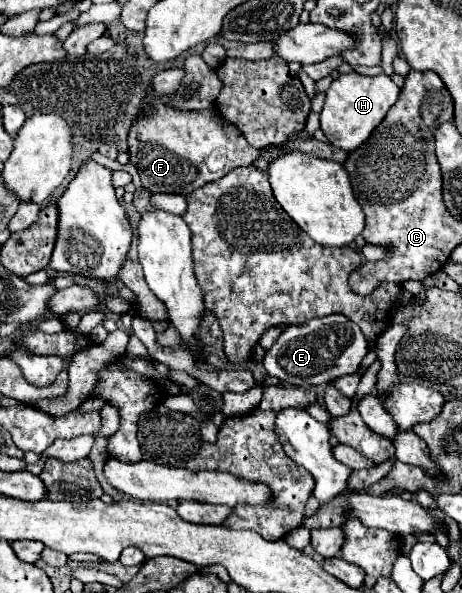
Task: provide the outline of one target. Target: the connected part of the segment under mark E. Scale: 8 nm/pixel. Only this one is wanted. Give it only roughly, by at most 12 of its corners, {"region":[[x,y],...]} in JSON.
{"region":[[330,314],[288,326],[264,356],[290,386],[354,374],[370,342]]}

